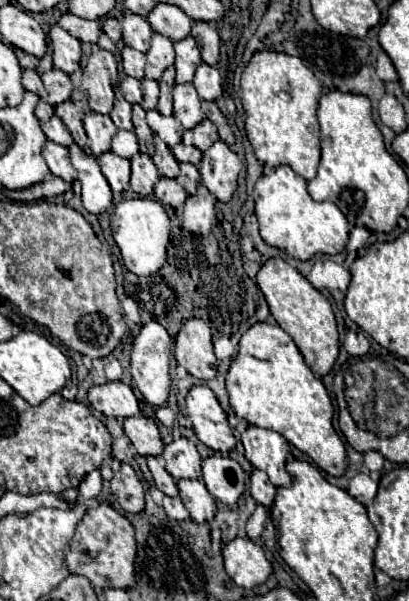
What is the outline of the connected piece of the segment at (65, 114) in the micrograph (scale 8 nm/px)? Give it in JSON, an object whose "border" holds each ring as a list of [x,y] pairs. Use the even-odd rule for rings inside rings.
{"border":[[[67,101],[67,103],[61,103],[59,107],[55,107],[55,115],[67,125],[67,129],[71,131],[75,143],[91,157],[95,157],[87,145],[87,135],[85,135],[85,129],[83,129],[83,113],[73,105],[73,101]]]}

